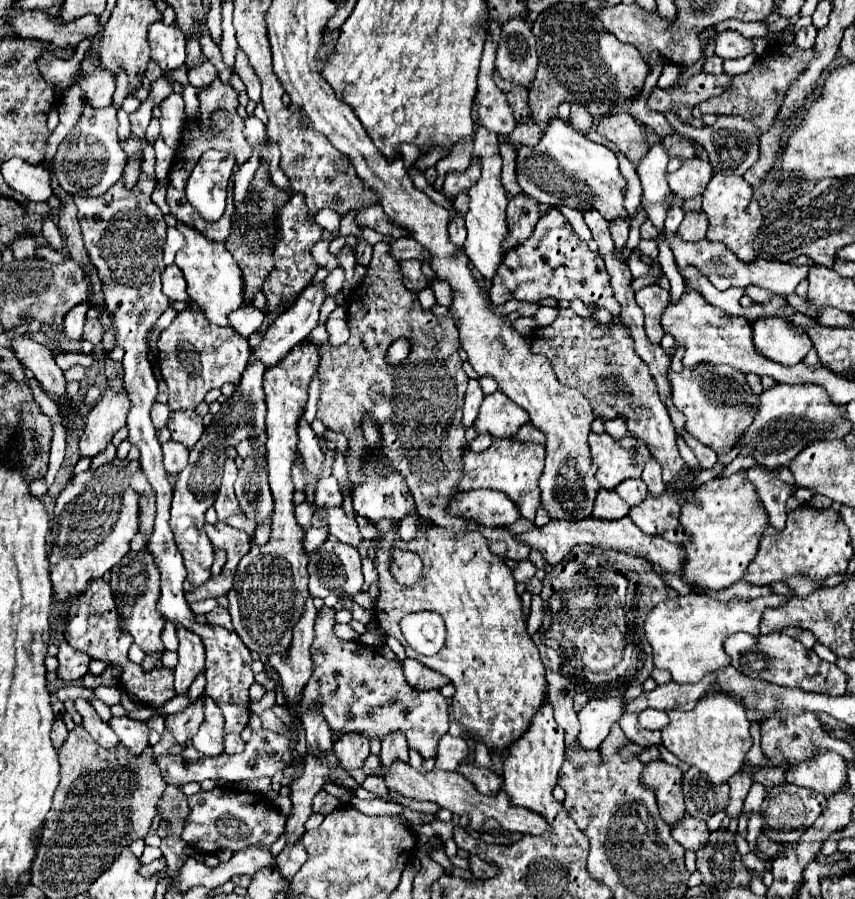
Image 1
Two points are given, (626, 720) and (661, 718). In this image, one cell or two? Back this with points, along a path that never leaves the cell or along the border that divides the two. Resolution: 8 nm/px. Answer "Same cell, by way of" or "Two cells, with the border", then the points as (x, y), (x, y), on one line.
Two cells, with the border (638, 714), (638, 722), (639, 725), (643, 727), (643, 729), (646, 729), (647, 731), (660, 730)

